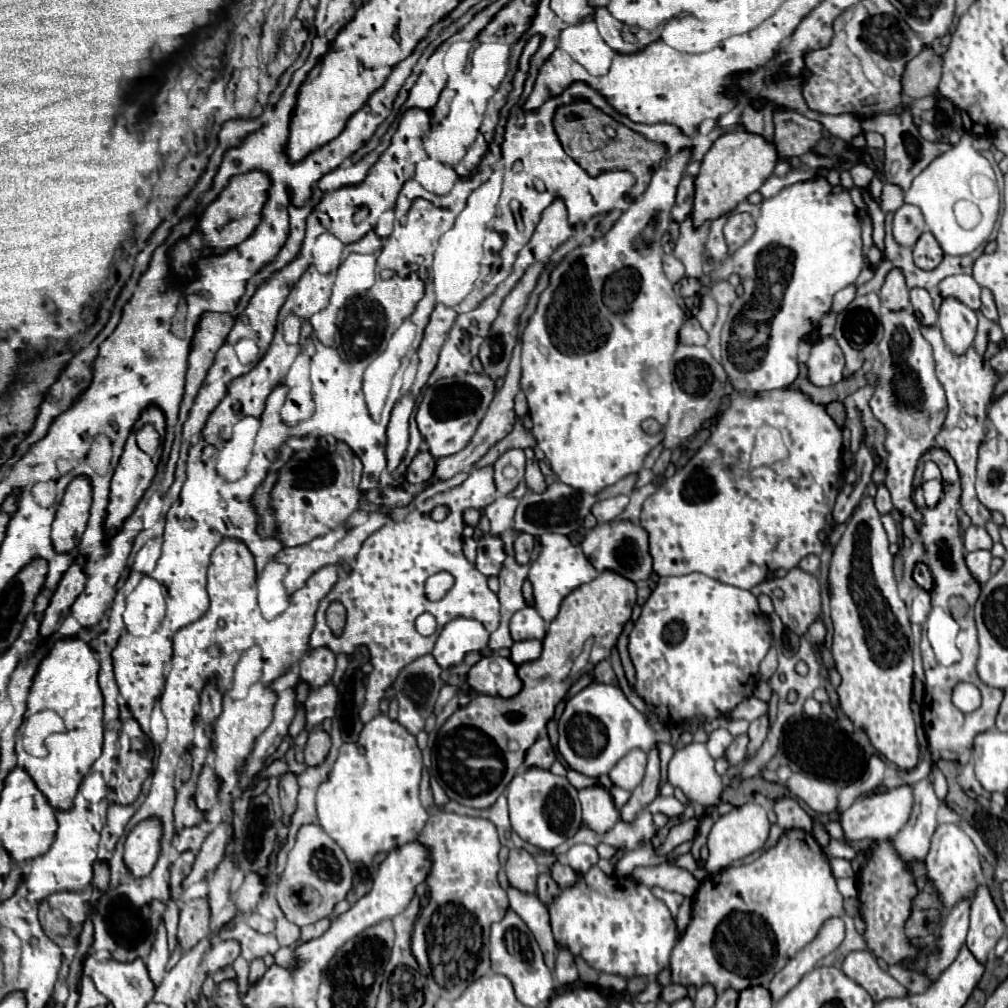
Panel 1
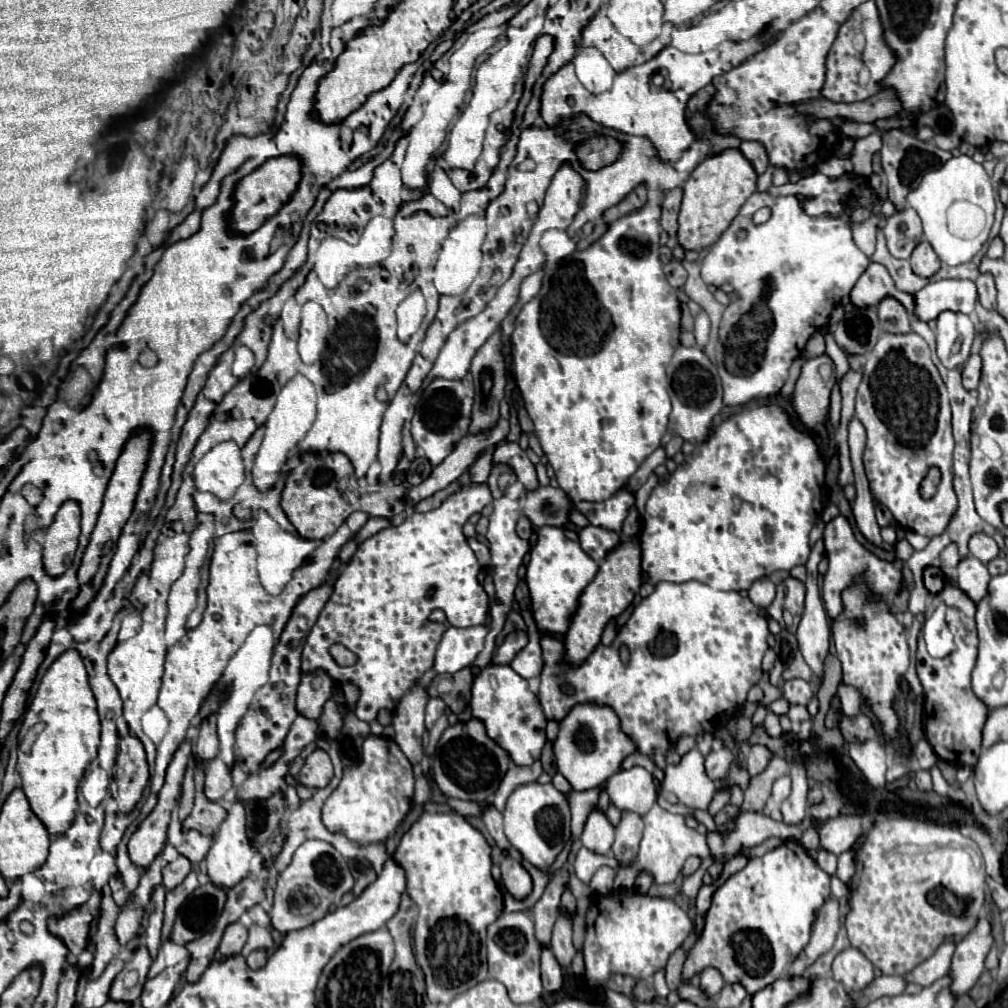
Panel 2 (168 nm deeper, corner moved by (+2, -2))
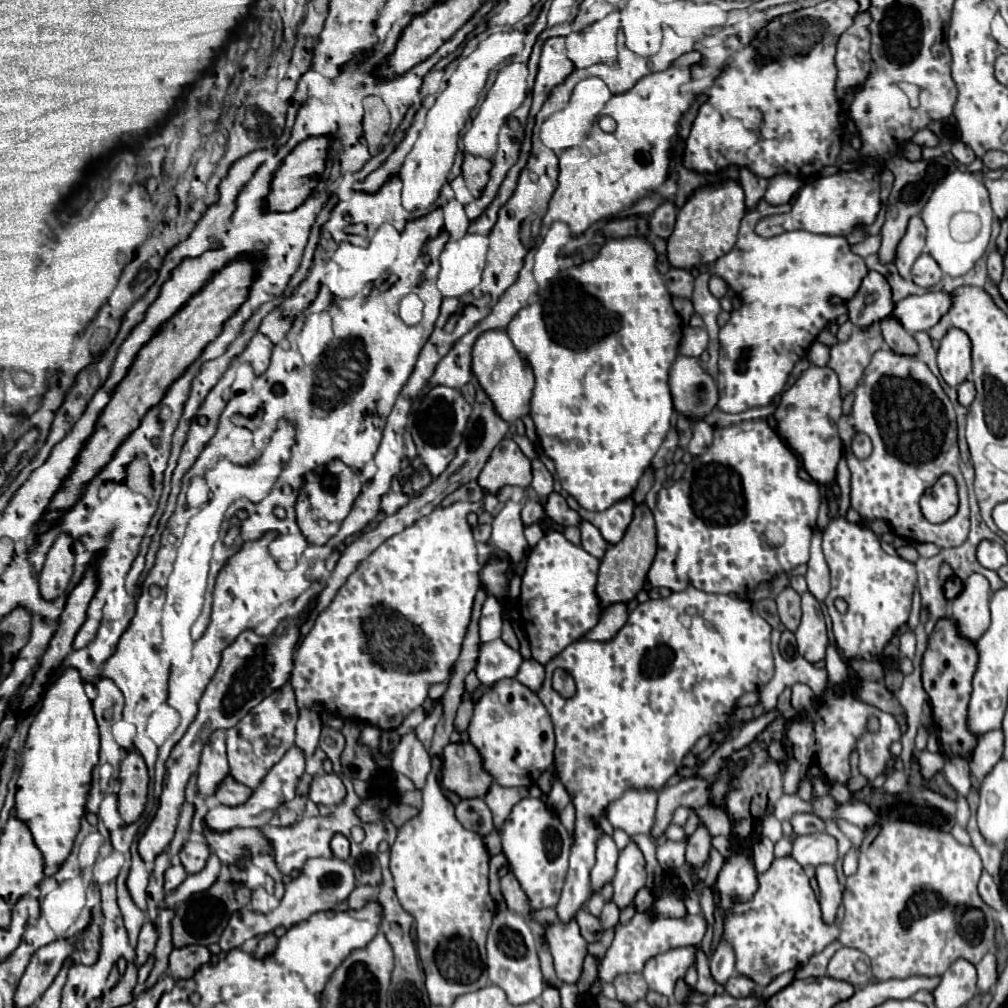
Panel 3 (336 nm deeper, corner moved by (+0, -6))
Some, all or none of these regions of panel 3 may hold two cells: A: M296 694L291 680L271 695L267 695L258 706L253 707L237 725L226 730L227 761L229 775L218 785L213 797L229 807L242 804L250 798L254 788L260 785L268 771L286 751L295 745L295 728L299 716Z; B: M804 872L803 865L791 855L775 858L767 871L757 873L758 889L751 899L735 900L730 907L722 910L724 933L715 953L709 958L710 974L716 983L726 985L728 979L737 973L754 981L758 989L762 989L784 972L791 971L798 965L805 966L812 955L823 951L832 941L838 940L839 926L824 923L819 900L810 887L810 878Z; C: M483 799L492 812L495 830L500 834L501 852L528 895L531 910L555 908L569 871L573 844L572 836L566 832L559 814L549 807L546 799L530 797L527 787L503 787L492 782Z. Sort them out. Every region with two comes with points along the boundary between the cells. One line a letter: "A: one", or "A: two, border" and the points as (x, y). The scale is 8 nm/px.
A: two, border (229, 774), (241, 782), (252, 790)
B: two, border (722, 941), (733, 952), (734, 970), (736, 972)
C: two, border (528, 796), (524, 796), (510, 809), (506, 820), (498, 830)

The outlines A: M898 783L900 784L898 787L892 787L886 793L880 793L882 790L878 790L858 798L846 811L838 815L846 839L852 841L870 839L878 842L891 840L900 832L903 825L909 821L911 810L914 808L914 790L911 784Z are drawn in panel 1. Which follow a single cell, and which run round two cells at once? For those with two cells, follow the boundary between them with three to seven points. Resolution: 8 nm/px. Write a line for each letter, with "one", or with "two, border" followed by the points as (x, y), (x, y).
A: one

